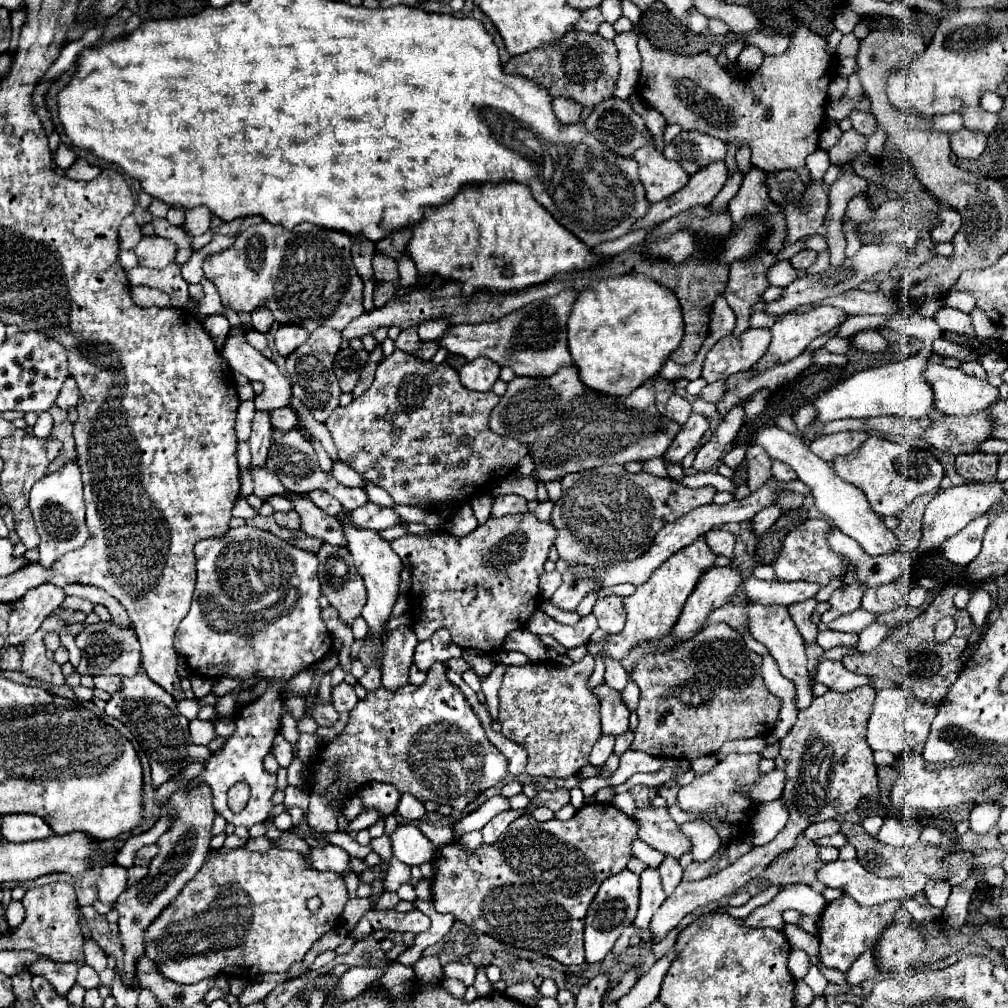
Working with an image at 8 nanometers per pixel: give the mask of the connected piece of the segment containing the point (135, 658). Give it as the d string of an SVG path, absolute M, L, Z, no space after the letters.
M84 622L84 628L76 634L76 644L82 650L82 660L78 664L80 674L100 676L100 674L116 674L116 676L134 676L140 672L140 642L134 628L120 628L110 622Z

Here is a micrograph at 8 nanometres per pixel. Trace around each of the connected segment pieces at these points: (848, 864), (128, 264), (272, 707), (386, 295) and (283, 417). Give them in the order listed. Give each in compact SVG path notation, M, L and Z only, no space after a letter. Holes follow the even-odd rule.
M834 860L834 862L826 862L822 864L822 868L818 870L816 878L832 888L844 888L844 892L848 896L852 896L860 906L874 906L878 902L886 902L886 900L906 900L910 896L914 896L916 892L924 890L926 886L926 876L924 874L910 874L910 876L896 876L896 878L878 878L876 874L868 872L866 868L862 868L858 864L858 860Z
M121 250L119 252L118 258L120 260L120 263L122 264L122 267L125 270L132 269L139 264L133 250Z
M268 688L268 692L262 694L260 700L250 702L248 706L242 706L236 714L236 730L234 734L228 738L226 746L220 748L216 754L212 754L212 758L204 764L206 770L196 778L196 782L204 782L212 788L212 796L214 796L214 810L218 814L222 814L230 824L234 826L246 826L252 828L258 822L266 822L270 812L274 810L274 802L272 802L272 794L276 792L276 776L268 774L262 766L264 756L270 752L272 742L278 734L280 728L280 718L284 714L284 710L290 710L292 716L298 720L304 716L306 710L306 702L302 698L296 698L294 694L290 694L284 688ZM280 698L282 698L282 706L280 706ZM236 782L246 782L250 786L250 800L246 804L246 808L238 814L234 814L228 808L226 802L226 792L236 784Z
M376 282L376 288L374 288L374 306L376 308L382 308L394 294L394 284L392 282Z
M278 408L278 410L270 412L272 426L278 430L284 430L284 432L296 428L296 420L298 420L298 414L294 408Z

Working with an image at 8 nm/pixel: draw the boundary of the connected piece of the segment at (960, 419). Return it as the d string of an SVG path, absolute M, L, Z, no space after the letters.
M978 412L978 416L944 416L934 414L932 424L924 430L922 438L934 448L948 454L976 452L982 440L990 438L992 420L988 412Z

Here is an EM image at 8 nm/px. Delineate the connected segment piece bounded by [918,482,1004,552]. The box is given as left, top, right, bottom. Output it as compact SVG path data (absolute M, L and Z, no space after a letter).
M970 482L970 484L952 486L952 488L938 492L926 506L924 520L922 520L922 540L918 544L918 552L940 548L944 540L948 540L950 536L960 532L964 526L968 526L970 520L988 512L990 506L1002 498L1002 494L1004 490L1000 482Z

